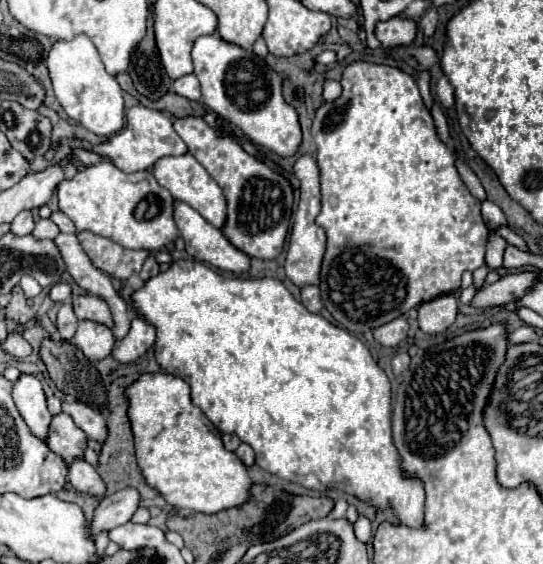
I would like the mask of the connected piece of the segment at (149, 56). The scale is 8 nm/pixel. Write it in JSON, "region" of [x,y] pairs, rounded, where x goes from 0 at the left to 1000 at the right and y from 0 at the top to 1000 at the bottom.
{"region":[[[280,32],[273,43],[269,67],[243,92],[236,131],[243,135],[250,160],[276,177],[291,177],[298,167],[306,167],[317,156],[317,142],[309,138],[306,124],[298,121],[287,78],[284,78]]]}

